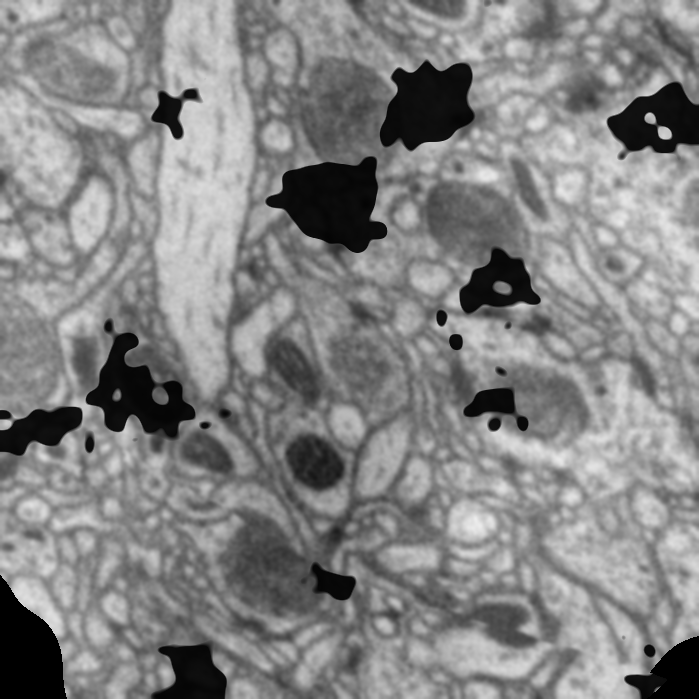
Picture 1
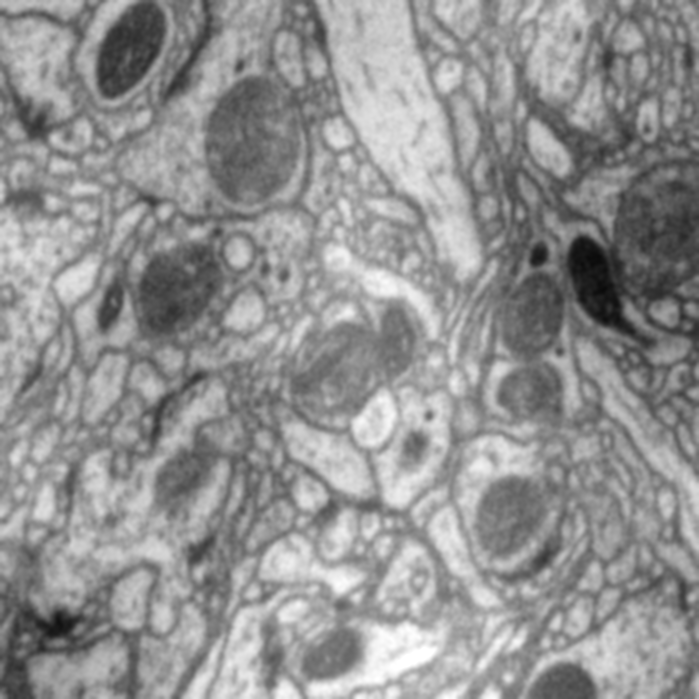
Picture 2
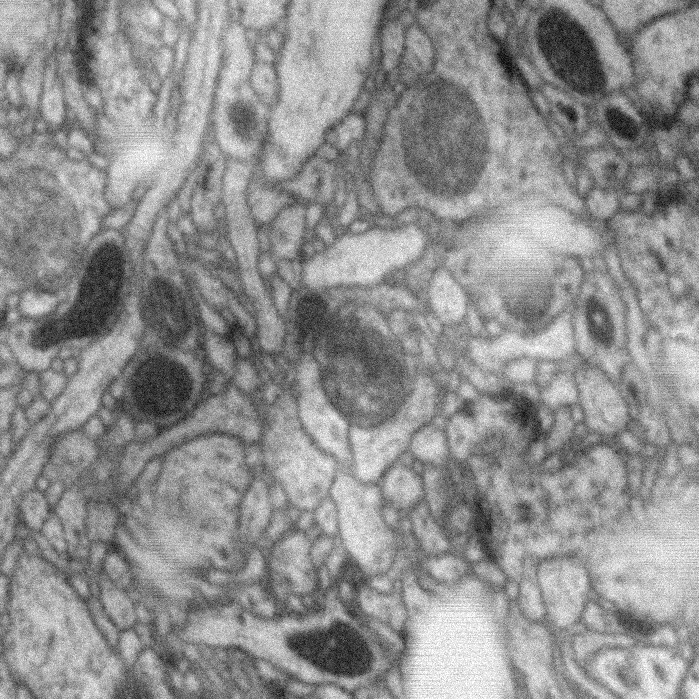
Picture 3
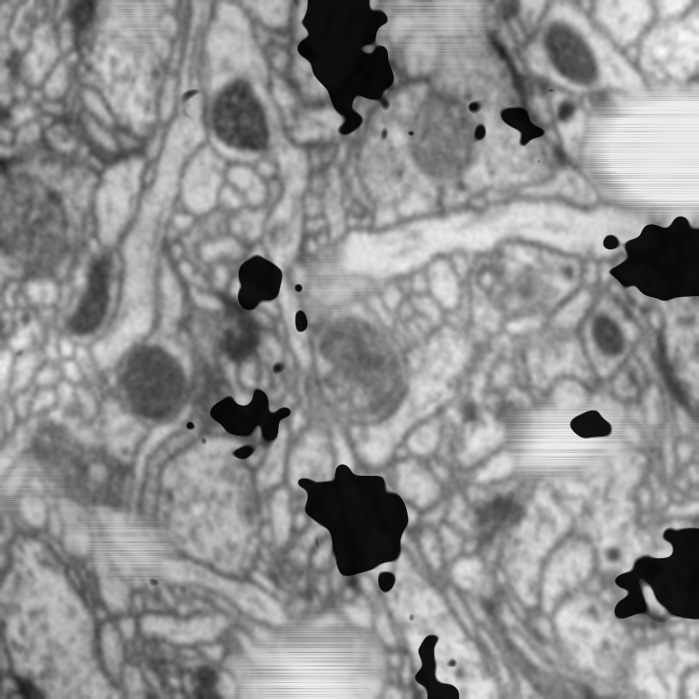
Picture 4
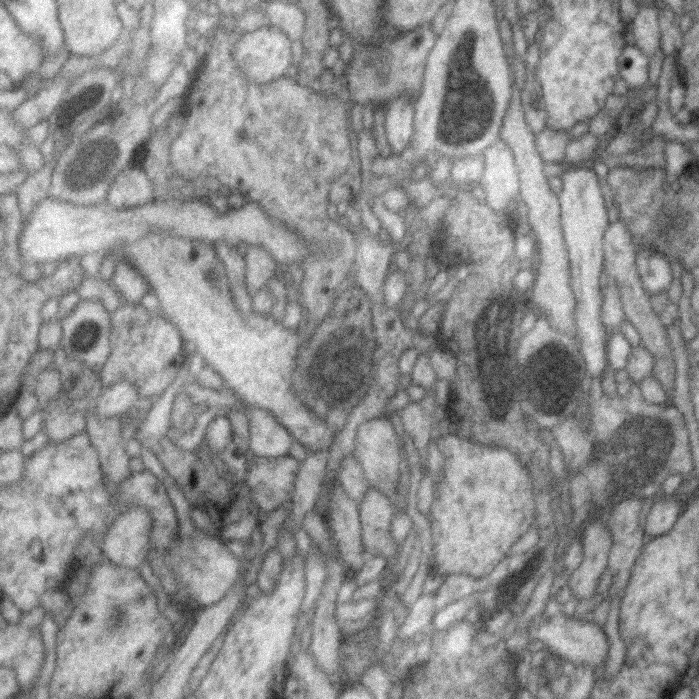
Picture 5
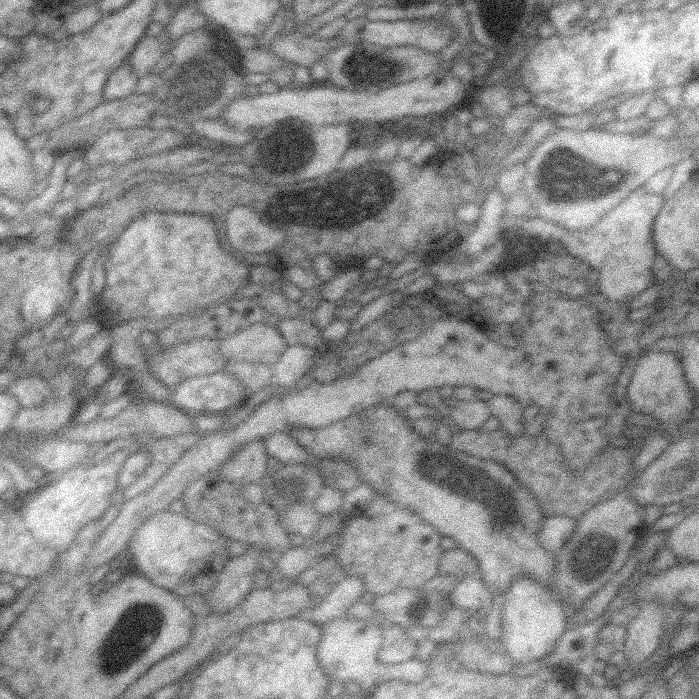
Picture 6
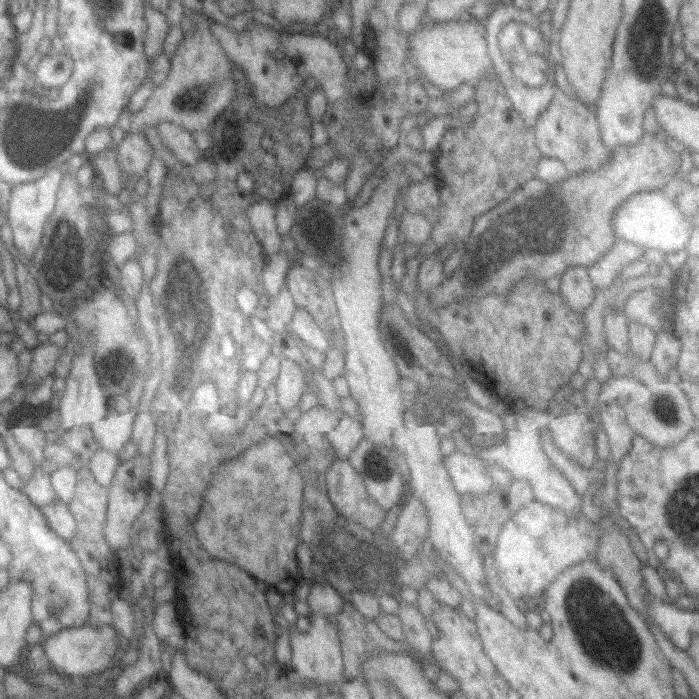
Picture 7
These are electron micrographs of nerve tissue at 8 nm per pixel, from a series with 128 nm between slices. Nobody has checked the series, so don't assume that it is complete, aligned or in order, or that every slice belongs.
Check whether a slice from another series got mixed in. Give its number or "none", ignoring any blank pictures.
none

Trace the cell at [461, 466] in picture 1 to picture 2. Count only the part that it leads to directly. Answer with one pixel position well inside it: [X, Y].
[278, 519]

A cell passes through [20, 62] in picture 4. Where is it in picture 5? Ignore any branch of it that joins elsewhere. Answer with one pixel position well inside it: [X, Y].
[646, 26]

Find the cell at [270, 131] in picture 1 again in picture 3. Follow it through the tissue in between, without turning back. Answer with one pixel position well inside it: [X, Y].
[350, 129]

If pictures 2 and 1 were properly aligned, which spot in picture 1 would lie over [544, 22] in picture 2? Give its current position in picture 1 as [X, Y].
[36, 111]

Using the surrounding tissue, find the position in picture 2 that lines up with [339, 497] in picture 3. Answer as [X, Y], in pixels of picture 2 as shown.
[359, 497]

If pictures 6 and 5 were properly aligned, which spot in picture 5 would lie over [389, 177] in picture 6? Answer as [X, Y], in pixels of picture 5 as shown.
[509, 276]

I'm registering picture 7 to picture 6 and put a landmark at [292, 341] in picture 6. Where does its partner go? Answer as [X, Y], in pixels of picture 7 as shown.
[314, 405]

